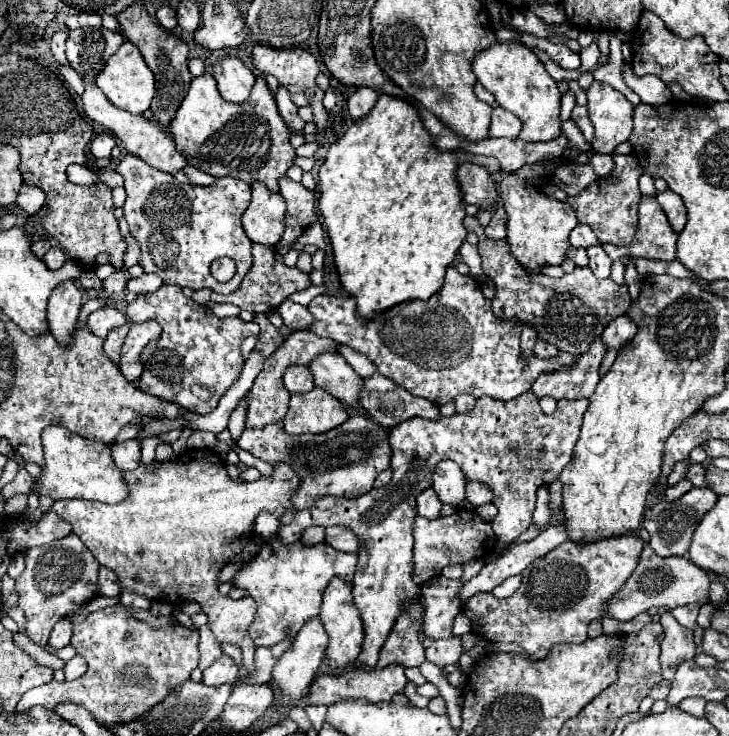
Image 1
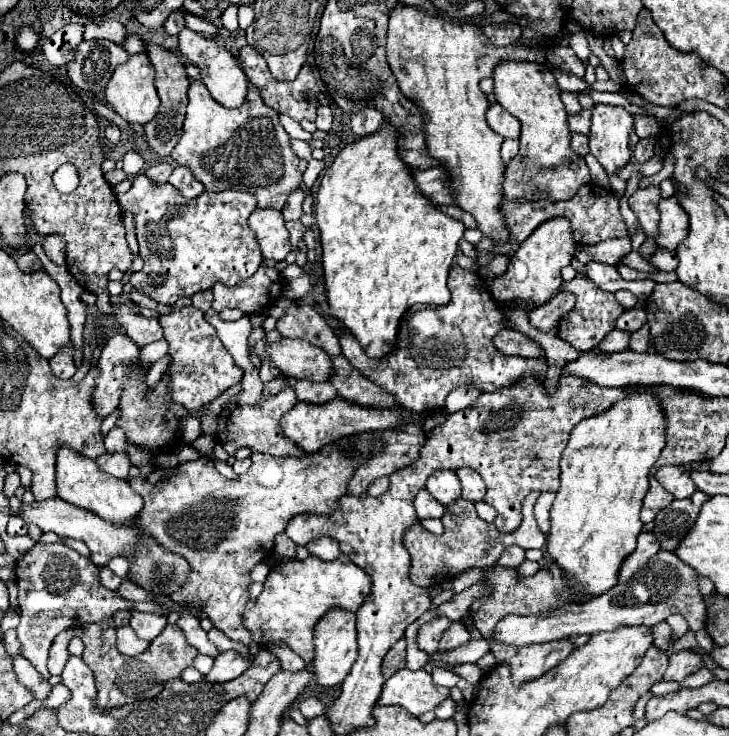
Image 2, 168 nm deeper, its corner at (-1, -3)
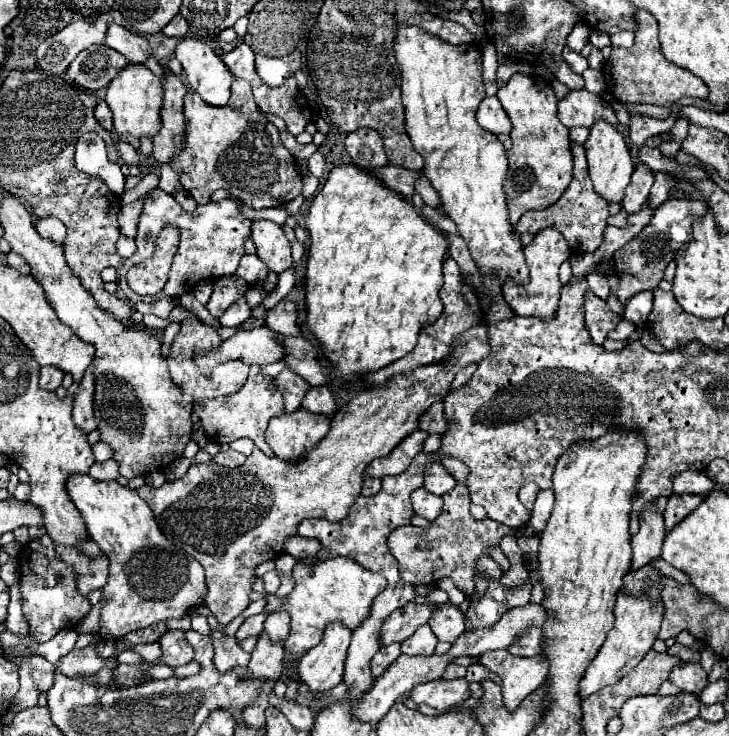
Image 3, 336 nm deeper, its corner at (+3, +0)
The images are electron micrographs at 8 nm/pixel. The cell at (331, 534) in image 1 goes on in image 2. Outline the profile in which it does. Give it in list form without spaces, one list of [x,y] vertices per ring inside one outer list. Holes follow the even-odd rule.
[[[326,536],[316,538],[316,540],[314,540],[314,542],[310,542],[306,548],[308,548],[308,552],[310,552],[312,556],[318,556],[320,560],[326,560],[326,562],[336,560],[336,558],[340,556],[338,542],[336,542],[336,540],[332,540],[332,538],[326,538]]]

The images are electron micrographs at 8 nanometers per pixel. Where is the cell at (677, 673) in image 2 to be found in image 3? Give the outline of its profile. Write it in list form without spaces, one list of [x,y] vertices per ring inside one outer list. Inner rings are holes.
[[[678,663],[670,671],[670,681],[688,693],[700,693],[706,687],[706,671],[700,663]]]

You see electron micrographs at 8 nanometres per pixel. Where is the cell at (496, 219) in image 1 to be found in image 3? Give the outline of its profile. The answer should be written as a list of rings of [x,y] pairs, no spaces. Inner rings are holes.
[[[572,145],[572,155],[574,155],[574,179],[568,185],[568,189],[564,191],[564,195],[554,205],[542,209],[542,211],[534,211],[534,209],[532,211],[526,211],[520,217],[520,221],[516,225],[516,235],[520,237],[522,245],[528,245],[538,231],[542,231],[546,227],[554,227],[554,225],[566,237],[566,241],[572,247],[572,253],[576,253],[576,255],[592,253],[602,243],[602,235],[604,235],[604,229],[608,225],[606,221],[610,217],[608,203],[592,187],[592,181],[590,181],[590,175],[588,175],[584,147],[582,145]]]

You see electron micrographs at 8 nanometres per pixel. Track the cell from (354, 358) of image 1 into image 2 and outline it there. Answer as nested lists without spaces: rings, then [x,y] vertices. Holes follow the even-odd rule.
[[[292,304],[284,312],[284,316],[276,322],[276,330],[284,338],[306,340],[306,342],[326,350],[330,356],[342,354],[336,334],[332,332],[332,328],[326,324],[326,320],[312,306]]]

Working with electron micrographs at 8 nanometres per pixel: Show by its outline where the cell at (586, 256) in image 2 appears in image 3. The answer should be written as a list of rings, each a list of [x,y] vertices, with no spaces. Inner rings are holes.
[[[668,199],[656,211],[652,221],[624,247],[614,253],[614,273],[620,277],[618,299],[628,303],[640,291],[654,291],[662,281],[666,265],[674,259],[678,247],[692,239],[692,221],[706,213],[704,201],[690,201],[690,199]]]

